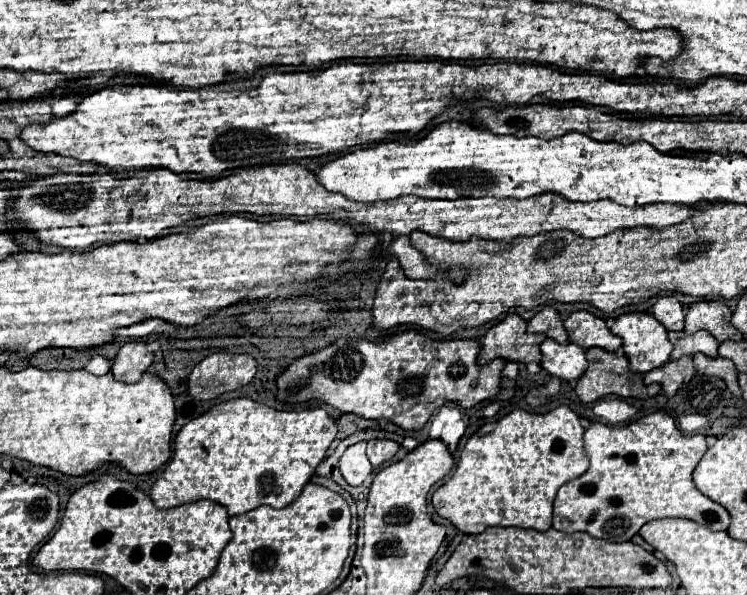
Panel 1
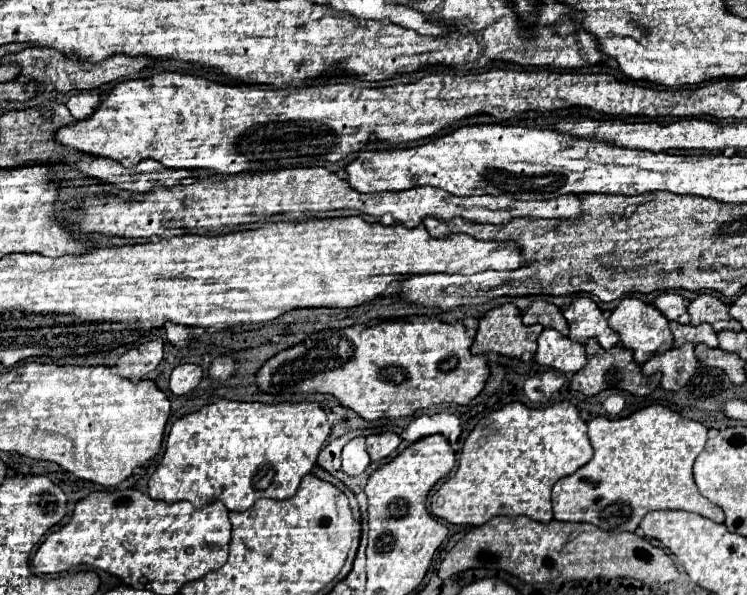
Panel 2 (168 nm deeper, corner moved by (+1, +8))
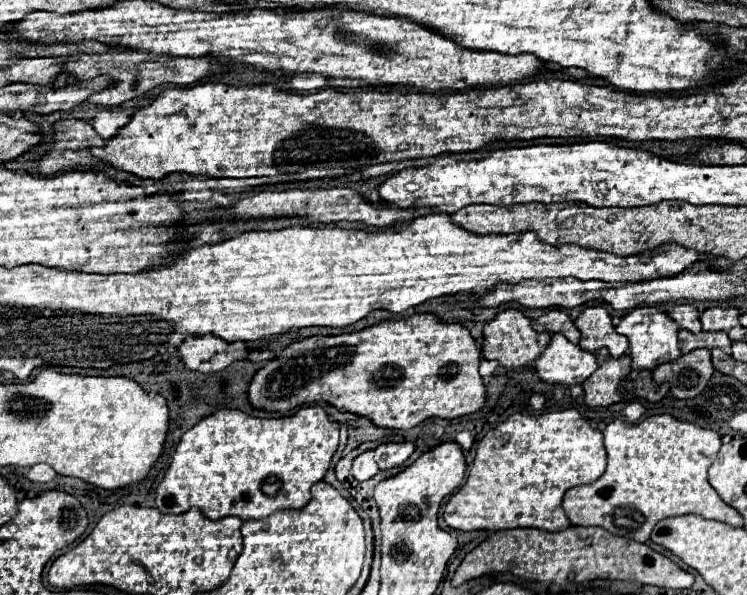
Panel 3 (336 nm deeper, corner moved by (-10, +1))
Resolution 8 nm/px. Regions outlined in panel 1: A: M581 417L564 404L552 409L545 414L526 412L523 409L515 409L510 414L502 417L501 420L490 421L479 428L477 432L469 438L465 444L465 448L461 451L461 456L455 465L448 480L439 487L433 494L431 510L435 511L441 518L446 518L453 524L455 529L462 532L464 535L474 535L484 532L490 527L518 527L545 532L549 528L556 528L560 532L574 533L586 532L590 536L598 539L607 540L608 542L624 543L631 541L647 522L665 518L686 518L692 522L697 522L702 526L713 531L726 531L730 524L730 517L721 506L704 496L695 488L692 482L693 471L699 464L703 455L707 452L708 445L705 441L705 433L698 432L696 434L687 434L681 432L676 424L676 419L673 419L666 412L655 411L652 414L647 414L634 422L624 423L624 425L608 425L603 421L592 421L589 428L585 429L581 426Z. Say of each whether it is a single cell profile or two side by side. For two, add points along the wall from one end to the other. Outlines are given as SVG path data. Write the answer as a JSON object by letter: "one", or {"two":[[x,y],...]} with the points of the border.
{"A":{"two":[[584,430],[587,467],[583,473],[558,488],[553,500],[552,527]]}}

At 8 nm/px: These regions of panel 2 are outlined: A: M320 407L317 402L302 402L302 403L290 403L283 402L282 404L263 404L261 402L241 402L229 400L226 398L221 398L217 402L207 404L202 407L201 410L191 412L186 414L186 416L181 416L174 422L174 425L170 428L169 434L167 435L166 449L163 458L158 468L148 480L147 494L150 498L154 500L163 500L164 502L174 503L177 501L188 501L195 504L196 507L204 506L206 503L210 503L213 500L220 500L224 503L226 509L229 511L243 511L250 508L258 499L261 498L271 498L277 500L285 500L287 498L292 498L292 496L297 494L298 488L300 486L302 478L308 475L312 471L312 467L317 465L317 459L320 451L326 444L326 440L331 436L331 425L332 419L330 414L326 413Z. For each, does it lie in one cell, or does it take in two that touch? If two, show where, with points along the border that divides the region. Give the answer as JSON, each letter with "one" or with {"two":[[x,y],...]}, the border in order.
{"A":"one"}

